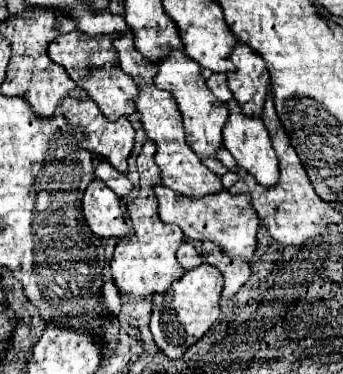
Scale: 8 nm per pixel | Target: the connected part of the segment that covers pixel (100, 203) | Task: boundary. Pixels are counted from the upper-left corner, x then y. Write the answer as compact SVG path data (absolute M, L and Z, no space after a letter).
M95 178L85 190L83 214L91 232L101 238L123 238L129 234L129 226L125 224L119 206L119 196L99 178Z

